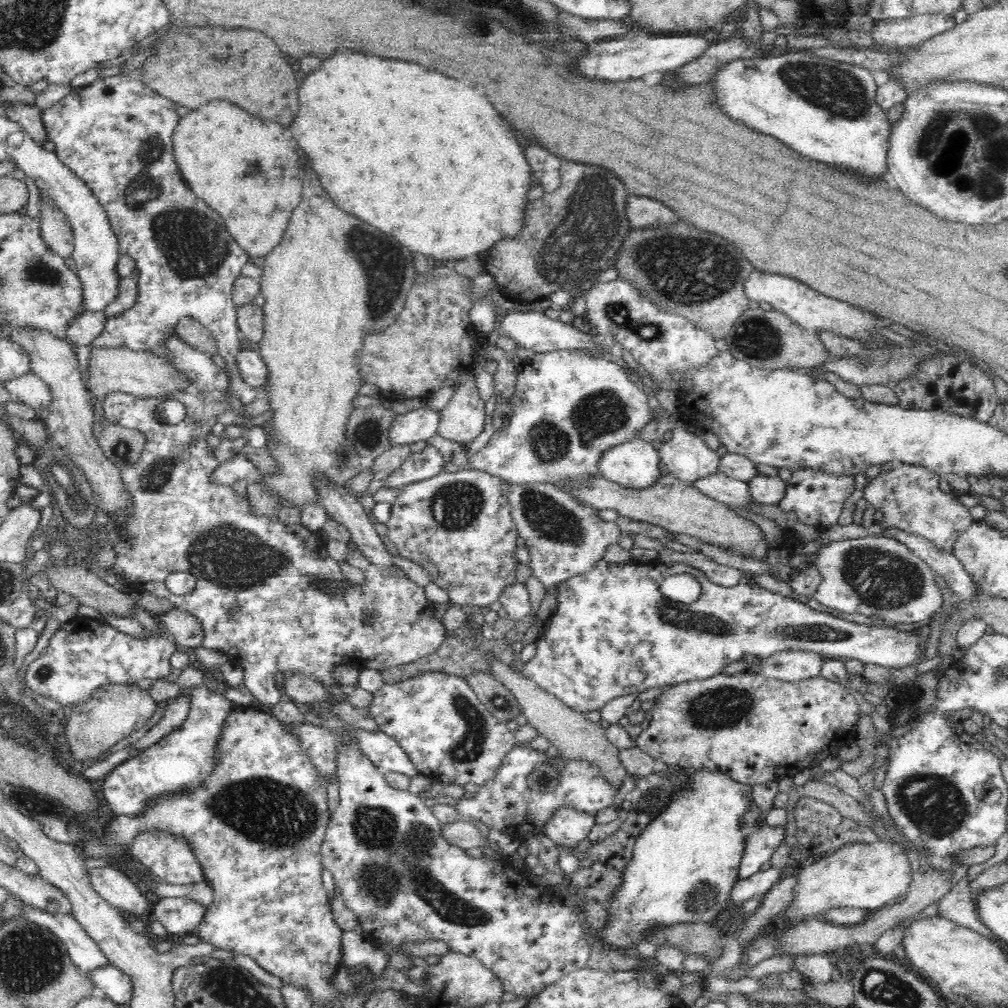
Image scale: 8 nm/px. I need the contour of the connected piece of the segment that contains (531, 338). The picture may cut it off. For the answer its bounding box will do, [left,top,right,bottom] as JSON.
[495,310,602,353]

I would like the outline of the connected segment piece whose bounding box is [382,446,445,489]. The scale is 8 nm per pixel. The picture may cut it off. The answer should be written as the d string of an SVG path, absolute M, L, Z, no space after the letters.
M427 446L418 454L412 454L399 468L387 475L382 489L403 489L409 484L433 478L441 472L445 460L434 448Z

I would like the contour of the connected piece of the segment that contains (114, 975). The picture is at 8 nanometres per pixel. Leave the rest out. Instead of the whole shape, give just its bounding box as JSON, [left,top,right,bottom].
[90,965,134,1004]

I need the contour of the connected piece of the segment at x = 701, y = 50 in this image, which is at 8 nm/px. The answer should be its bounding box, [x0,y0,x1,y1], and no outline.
[578,29,714,80]

